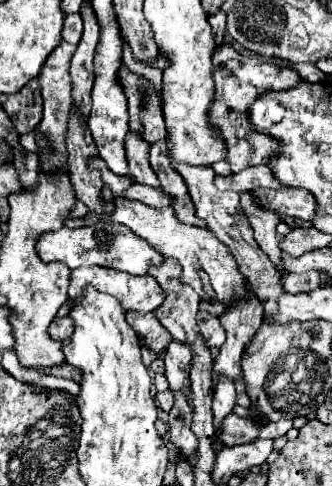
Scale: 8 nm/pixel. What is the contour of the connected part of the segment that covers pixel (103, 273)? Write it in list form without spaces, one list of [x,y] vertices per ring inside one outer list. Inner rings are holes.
[[[82,266],[82,268],[76,268],[72,270],[72,276],[70,276],[70,298],[80,298],[82,296],[82,288],[86,284],[92,284],[96,290],[100,292],[106,292],[114,298],[118,298],[118,302],[122,304],[122,308],[128,312],[128,310],[136,310],[136,312],[152,312],[154,308],[158,308],[162,302],[164,302],[164,292],[160,288],[160,284],[150,276],[134,276],[134,274],[128,274],[128,272],[114,272],[112,268],[102,268],[102,266]]]

